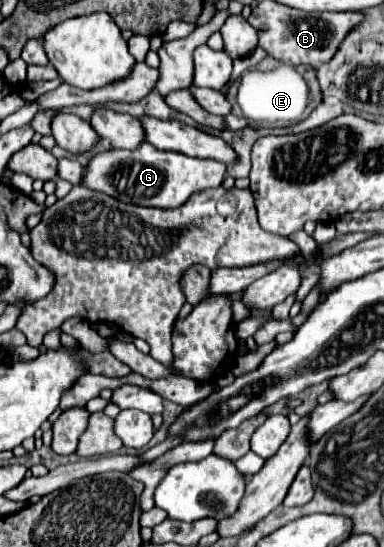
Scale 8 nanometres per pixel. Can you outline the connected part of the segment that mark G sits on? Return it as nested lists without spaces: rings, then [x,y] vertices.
[[[143,142],[135,150],[111,148],[107,152],[95,154],[85,166],[81,184],[95,192],[115,196],[125,204],[179,208],[193,192],[221,186],[223,178],[225,178],[225,164],[219,160],[193,158],[179,152],[165,152],[153,148],[149,142]]]

